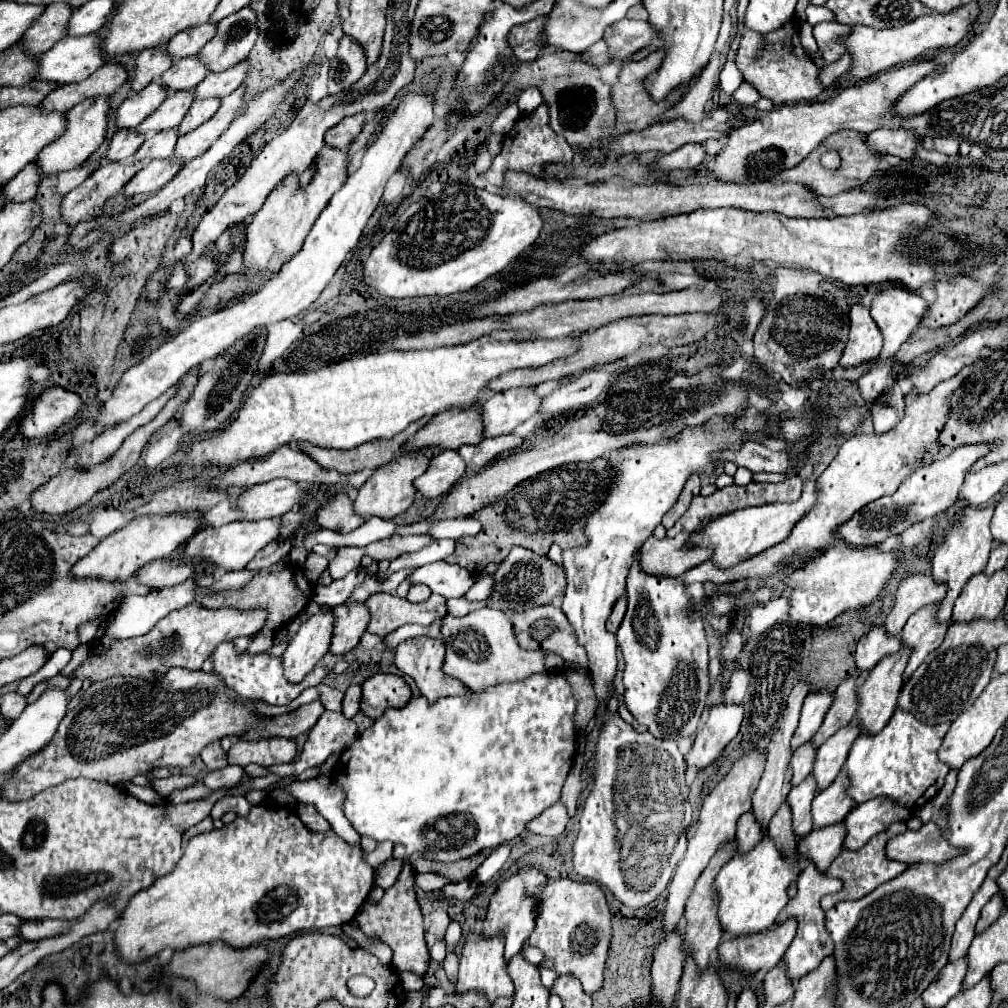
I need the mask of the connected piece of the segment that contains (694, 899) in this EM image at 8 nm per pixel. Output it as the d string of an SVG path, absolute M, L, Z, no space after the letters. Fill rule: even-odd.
M735 842L725 846L725 850L721 850L721 854L717 854L717 858L713 858L713 862L709 862L709 866L703 870L701 878L697 880L691 896L687 898L685 916L683 916L683 948L689 950L689 954L697 962L699 970L705 970L711 964L711 956L717 950L721 936L723 936L721 926L717 926L717 912L713 910L713 888L711 888L711 884L713 884L713 878L717 876L717 870L735 854L733 846L735 846Z

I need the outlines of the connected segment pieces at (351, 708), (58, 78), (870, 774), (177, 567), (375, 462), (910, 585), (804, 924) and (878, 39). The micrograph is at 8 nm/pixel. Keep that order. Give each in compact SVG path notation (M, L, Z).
M349 686L343 698L343 716L353 718L359 712L361 706L361 686Z
M97 34L61 38L51 50L37 58L37 82L55 82L59 86L81 82L103 66Z
M897 708L889 724L879 734L861 734L849 750L849 758L845 762L845 774L851 782L847 788L847 796L855 804L873 798L891 798L897 806L907 810L915 810L919 802L927 804L939 792L937 780L941 788L949 772L949 768L937 758L937 750L947 730L949 724L927 726L913 718L913 714Z
M167 558L167 560L149 562L149 566L137 570L135 580L151 590L163 590L185 582L193 574L193 570L195 566L189 566L189 562L177 562Z
M413 422L405 434L397 434L397 438L381 440L381 442L367 442L365 446L357 446L353 450L325 450L319 446L311 446L309 442L295 444L293 448L311 456L319 466L327 470L337 470L341 474L353 474L361 470L377 470L385 464L389 464L397 450L403 446L407 438L411 438L425 422Z
M911 574L905 580L901 580L897 598L895 598L895 608L887 616L885 630L889 636L899 636L907 618L915 614L917 610L937 604L945 598L945 586L935 584L931 576L925 574Z
M809 864L807 868L801 870L799 878L797 878L797 896L791 898L787 902L787 906L779 912L777 916L777 922L783 924L787 918L795 918L797 920L797 934L791 942L791 946L787 948L785 956L783 956L783 970L785 970L785 976L797 984L803 976L807 976L809 972L813 972L823 958L831 956L833 954L833 942L825 930L825 912L821 908L821 898L827 896L827 894L835 894L841 890L841 880L837 878L829 878L827 874L815 870L813 864Z
M969 2L959 6L957 10L951 10L947 14L931 12L927 16L919 16L899 28L887 28L887 30L875 30L869 26L853 26L853 32L847 36L845 44L847 50L853 54L853 68L851 74L857 78L869 78L877 72L885 72L897 64L913 62L929 52L935 52L939 48L951 48L955 46L979 18L979 4Z

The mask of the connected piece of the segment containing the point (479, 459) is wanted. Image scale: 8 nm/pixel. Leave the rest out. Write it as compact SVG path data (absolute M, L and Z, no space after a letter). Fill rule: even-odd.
M505 434L501 438L493 438L489 442L479 442L475 446L461 446L459 456L465 460L465 464L475 468L485 468L489 462L499 458L499 454L505 454L509 450L519 448L523 438L517 438L513 434Z

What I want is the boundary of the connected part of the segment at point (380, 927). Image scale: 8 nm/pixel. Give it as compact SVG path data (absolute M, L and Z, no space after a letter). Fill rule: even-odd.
M407 862L403 866L403 872L401 872L399 880L395 882L395 886L385 890L385 896L381 898L381 902L375 904L375 906L363 904L359 914L355 916L355 920L359 922L361 930L367 936L377 934L385 944L391 946L391 950L393 950L393 968L397 968L399 972L409 970L409 972L413 972L417 976L427 974L429 950L427 950L425 936L423 936L423 914L421 914L417 898L415 898L413 870L411 870L411 866Z

